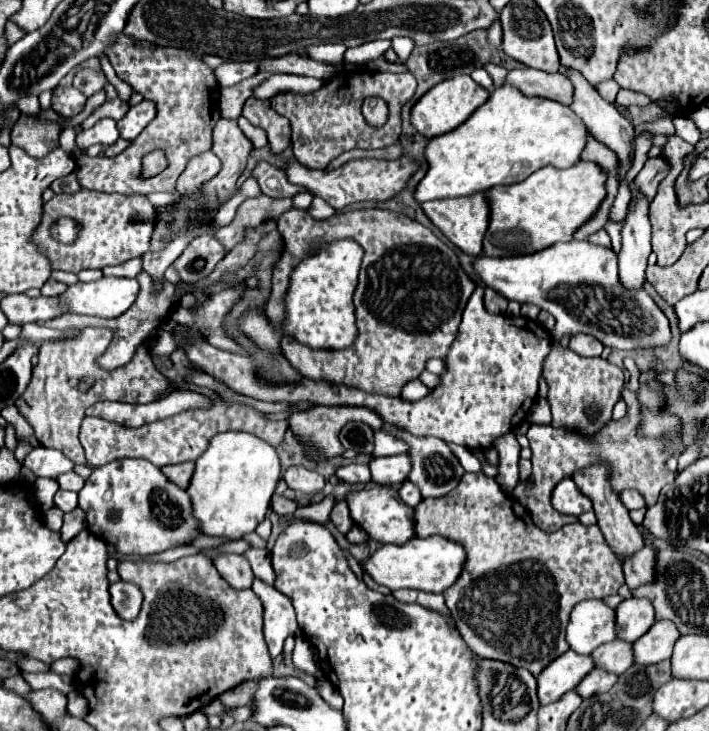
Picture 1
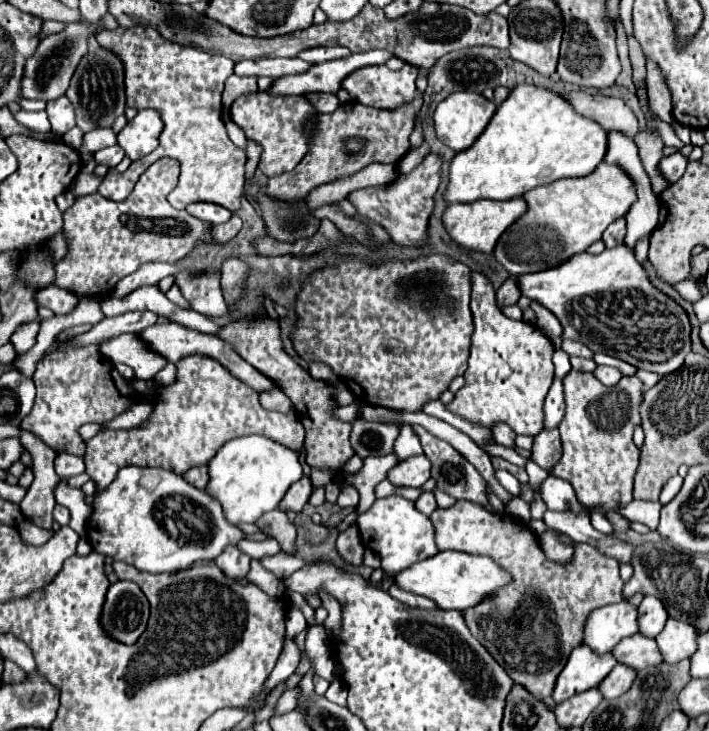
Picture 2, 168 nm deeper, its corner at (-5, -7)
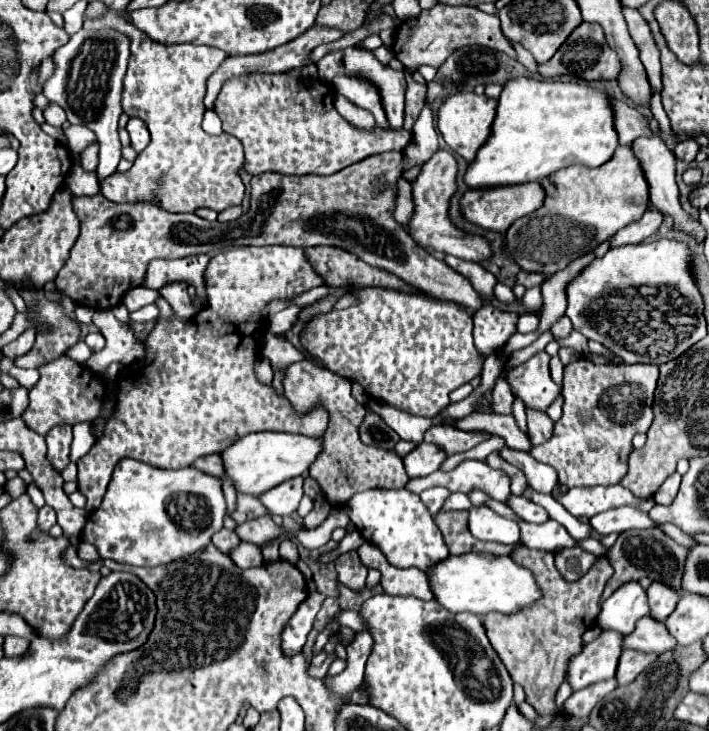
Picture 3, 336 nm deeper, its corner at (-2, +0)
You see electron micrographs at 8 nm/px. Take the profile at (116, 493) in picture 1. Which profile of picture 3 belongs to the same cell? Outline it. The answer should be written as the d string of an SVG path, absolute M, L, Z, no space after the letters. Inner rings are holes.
M123 458L115 466L101 506L93 514L87 514L87 524L81 532L81 540L93 544L101 558L113 558L131 566L161 566L183 556L191 556L199 548L211 544L211 536L223 528L223 518L225 498L219 478L207 476L191 466L183 470L165 470Z

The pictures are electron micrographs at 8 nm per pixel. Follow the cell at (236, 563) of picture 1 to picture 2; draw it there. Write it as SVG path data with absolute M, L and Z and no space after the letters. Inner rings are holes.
M236 545L226 547L214 561L226 575L230 575L234 579L246 577L248 569L250 569L250 557L244 551L240 551Z

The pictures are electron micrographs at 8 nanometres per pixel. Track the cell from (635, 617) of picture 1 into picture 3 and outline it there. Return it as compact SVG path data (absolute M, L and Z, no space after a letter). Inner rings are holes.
M653 582L647 588L647 602L651 608L651 616L659 622L665 622L665 618L675 610L677 600L679 600L679 594L673 588L667 588L665 584Z

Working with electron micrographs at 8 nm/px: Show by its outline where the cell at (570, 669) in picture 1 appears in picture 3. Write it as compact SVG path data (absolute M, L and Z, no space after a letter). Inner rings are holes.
M603 630L599 638L585 644L579 654L571 656L567 664L567 682L571 688L581 690L589 684L613 678L621 654L621 642L623 636L619 632Z

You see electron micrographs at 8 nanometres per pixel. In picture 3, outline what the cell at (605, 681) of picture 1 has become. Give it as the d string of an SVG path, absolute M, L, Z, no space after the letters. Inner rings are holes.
M623 650L619 658L619 668L615 672L615 680L619 686L631 684L653 660L657 654L643 654L637 650Z

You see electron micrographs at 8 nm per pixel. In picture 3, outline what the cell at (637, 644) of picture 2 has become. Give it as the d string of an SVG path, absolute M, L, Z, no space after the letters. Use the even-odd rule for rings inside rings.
M643 616L637 622L635 630L631 634L627 634L623 640L623 650L631 648L631 650L655 652L655 654L663 654L675 646L677 646L677 642L671 638L671 634L663 626L663 622L657 622L651 616Z

